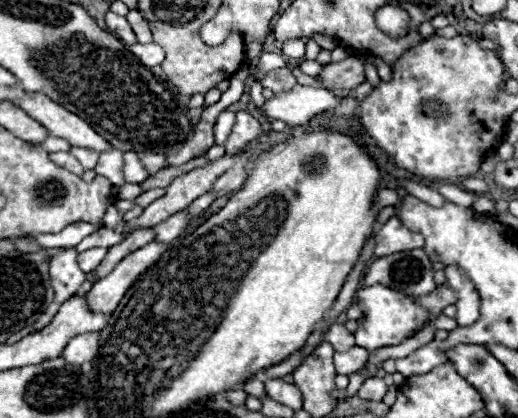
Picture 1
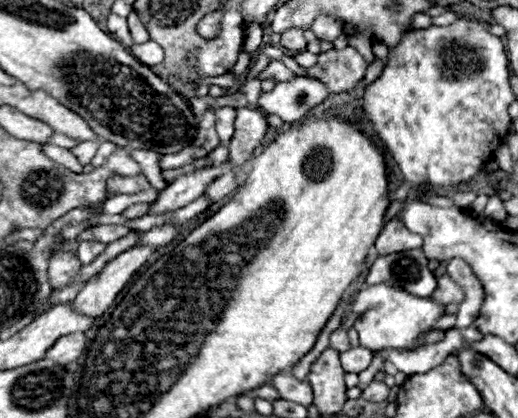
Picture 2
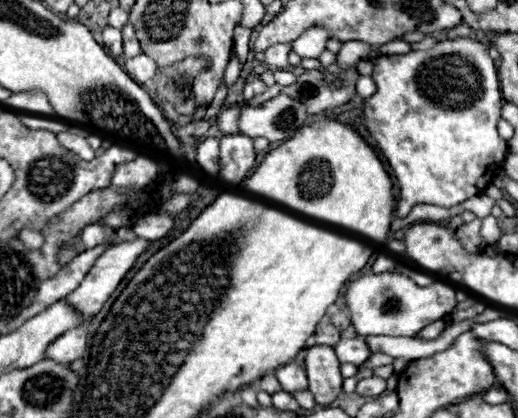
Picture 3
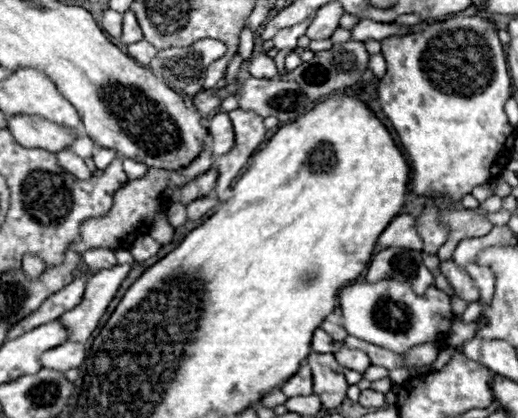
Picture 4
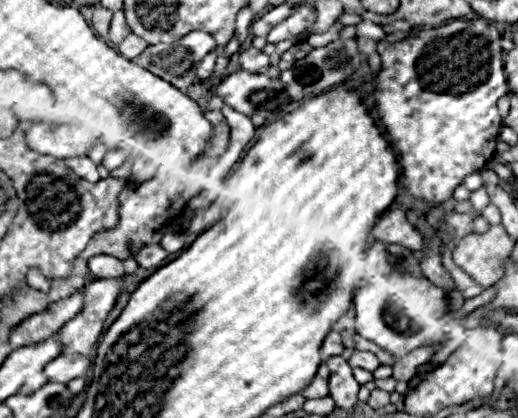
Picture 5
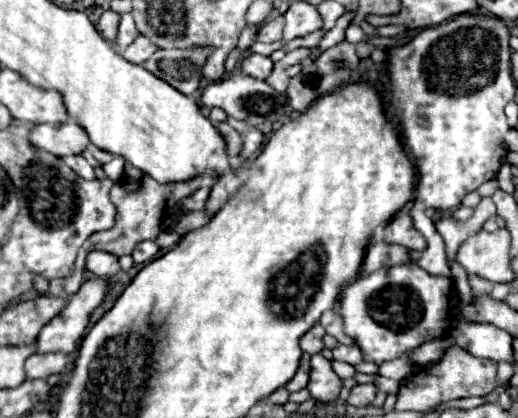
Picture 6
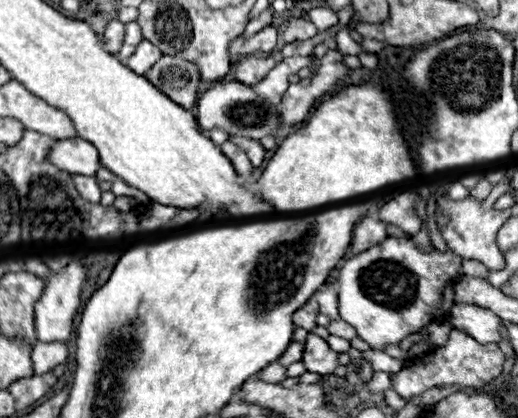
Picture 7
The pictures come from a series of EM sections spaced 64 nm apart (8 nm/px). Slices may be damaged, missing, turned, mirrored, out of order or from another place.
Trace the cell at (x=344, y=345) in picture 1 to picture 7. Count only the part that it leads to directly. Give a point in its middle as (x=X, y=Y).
(x=306, y=319)

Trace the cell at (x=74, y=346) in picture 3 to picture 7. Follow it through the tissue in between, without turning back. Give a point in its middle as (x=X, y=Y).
(x=44, y=357)

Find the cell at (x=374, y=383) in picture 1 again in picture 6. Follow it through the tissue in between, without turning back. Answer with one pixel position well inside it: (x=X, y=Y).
(x=361, y=396)

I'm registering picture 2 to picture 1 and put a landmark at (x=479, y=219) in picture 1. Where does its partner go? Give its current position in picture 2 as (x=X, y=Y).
(x=476, y=218)

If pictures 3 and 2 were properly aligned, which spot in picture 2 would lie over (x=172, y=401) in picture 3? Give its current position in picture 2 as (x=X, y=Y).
(x=164, y=417)

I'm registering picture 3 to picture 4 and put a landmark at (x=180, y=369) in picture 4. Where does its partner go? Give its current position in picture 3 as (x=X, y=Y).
(x=189, y=349)

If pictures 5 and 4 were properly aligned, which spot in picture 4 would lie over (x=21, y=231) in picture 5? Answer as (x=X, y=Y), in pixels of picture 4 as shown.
(x=19, y=227)

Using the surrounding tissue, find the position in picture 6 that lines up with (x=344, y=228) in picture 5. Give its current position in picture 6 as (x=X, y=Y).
(x=352, y=230)

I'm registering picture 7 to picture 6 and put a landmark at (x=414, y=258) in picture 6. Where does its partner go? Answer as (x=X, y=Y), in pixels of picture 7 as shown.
(x=405, y=241)

